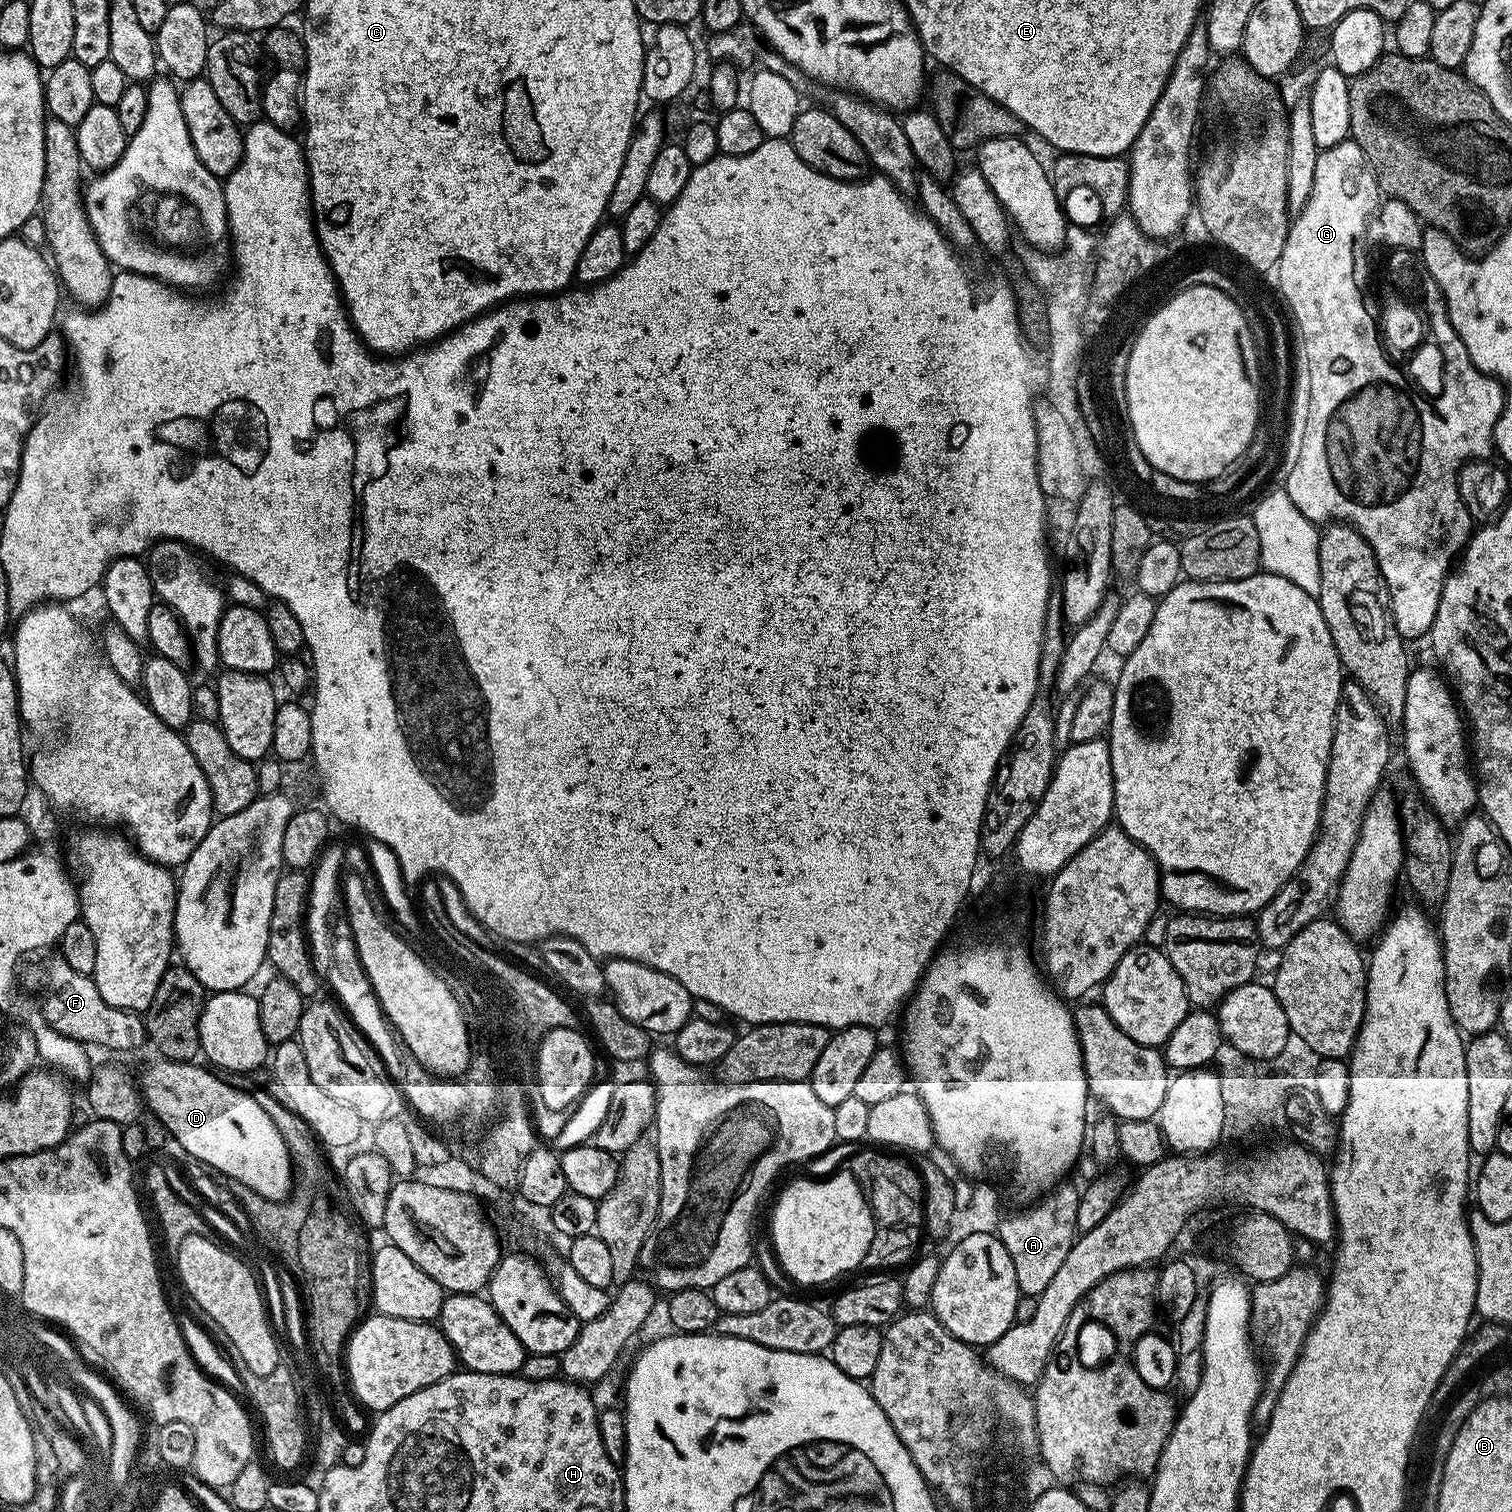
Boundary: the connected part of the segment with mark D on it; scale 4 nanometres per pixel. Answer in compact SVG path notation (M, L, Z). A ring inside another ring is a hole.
M163 1058L157 1061L157 1064L152 1064L145 1070L144 1077L139 1077L138 1087L147 1111L157 1116L165 1129L179 1142L181 1149L187 1151L193 1161L200 1161L209 1169L221 1172L222 1175L228 1176L229 1181L237 1180L262 1198L275 1201L288 1200L293 1195L294 1189L291 1156L287 1152L282 1134L278 1132L269 1115L258 1106L253 1093L248 1090L243 1092L242 1089L219 1080L215 1076L217 1075L215 1071L207 1067L199 1068L199 1063Z

